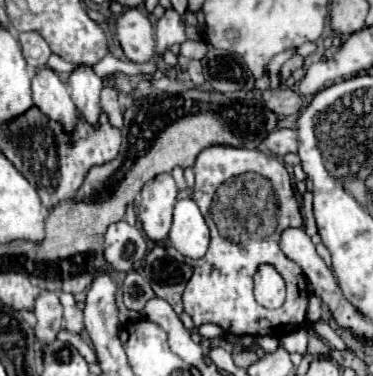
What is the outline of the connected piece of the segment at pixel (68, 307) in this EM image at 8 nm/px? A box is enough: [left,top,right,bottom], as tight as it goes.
[60,292,84,334]

